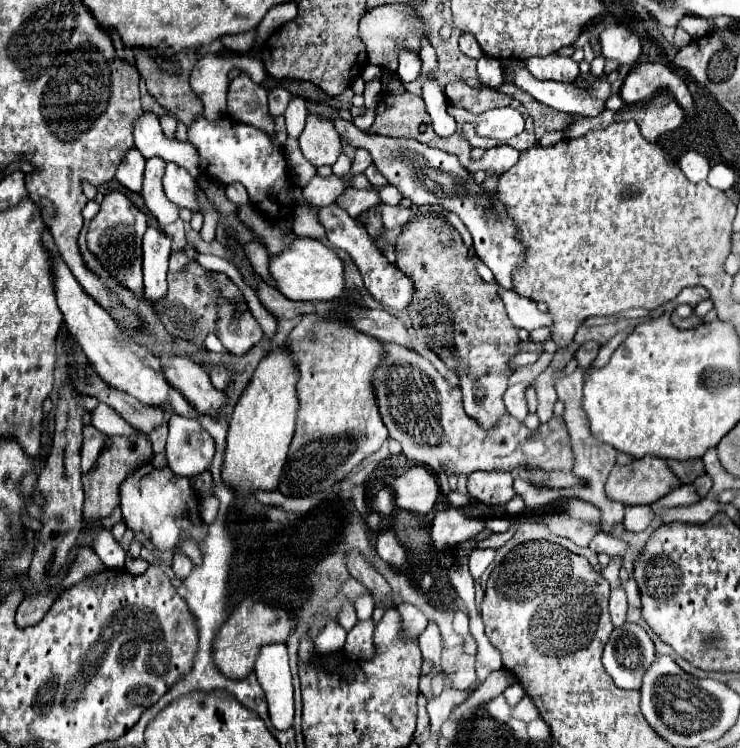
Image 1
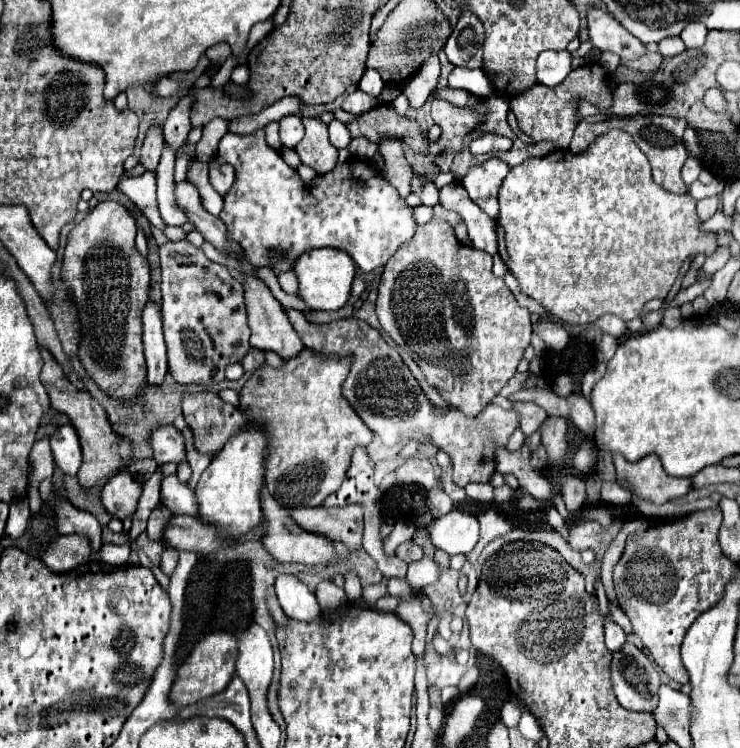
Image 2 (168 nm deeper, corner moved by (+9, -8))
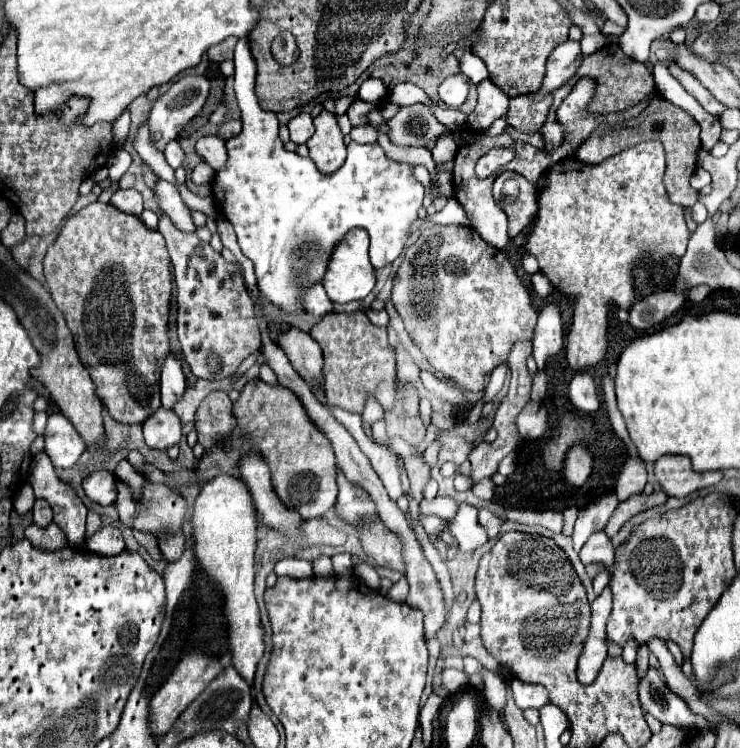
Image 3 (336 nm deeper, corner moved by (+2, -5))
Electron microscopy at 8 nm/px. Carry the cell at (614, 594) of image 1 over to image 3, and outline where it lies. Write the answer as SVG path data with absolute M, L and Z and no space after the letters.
M629 637L627 643L623 645L623 653L621 653L621 657L623 657L627 663L635 663L635 659L637 659L637 651L639 651L639 643L637 643L637 639Z

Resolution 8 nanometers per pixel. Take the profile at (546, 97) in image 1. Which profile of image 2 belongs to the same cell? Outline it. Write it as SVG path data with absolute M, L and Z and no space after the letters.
M460 10L458 24L450 34L444 52L454 66L466 68L482 68L482 42L484 28L482 22L468 10Z

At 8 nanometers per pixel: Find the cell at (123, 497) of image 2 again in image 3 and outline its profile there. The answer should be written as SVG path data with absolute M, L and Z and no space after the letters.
M93 471L83 483L85 495L99 505L113 505L117 499L119 479L111 471Z

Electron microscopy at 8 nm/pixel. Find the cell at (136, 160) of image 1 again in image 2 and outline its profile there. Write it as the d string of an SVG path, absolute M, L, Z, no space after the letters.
M144 172L142 176L122 178L118 190L122 190L144 212L152 226L156 226L158 230L166 228L156 200L156 172Z

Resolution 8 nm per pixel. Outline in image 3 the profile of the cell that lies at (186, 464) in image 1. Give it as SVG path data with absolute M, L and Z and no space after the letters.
M159 407L159 411L155 411L149 419L145 419L143 435L145 435L145 443L151 449L165 451L173 445L179 445L179 441L181 441L181 421L171 409Z

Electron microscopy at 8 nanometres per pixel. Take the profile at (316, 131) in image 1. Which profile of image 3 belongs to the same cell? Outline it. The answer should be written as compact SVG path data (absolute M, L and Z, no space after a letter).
M321 111L313 123L315 135L307 141L309 157L323 173L331 173L345 163L347 147L343 143L343 133L339 131L335 115L329 111Z

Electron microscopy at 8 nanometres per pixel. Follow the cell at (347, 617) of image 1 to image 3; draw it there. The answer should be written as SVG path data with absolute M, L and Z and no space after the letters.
M319 557L319 559L313 563L313 571L315 571L315 577L333 577L331 559L329 559L329 557Z

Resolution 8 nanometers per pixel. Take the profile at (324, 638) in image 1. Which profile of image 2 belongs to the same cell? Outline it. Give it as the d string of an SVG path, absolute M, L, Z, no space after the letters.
M282 574L276 580L276 594L288 618L294 618L300 622L312 622L322 614L322 608L314 592L298 576Z

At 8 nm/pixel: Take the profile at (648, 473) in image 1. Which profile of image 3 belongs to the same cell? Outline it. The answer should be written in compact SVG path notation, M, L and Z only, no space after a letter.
M663 455L655 461L655 477L667 495L687 497L693 491L719 483L723 473L695 473L689 467L689 459L685 459L685 455Z

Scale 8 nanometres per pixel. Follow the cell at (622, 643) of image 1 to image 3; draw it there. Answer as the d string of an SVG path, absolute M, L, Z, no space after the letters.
M649 667L645 677L639 681L639 703L643 713L653 715L665 725L695 727L699 731L709 729L709 721L705 717L693 715L685 701L665 687L665 679L655 667Z

